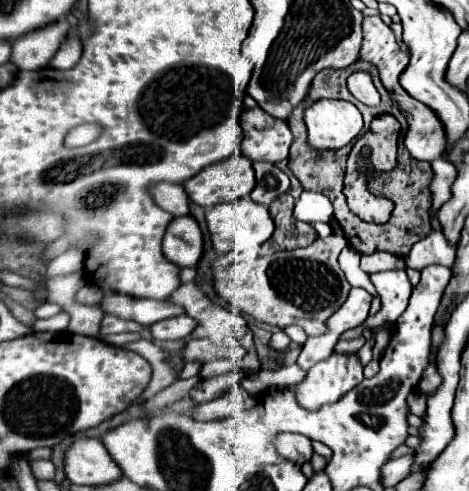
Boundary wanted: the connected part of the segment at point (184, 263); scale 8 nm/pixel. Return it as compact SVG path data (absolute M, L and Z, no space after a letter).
M193 216L171 220L163 238L163 254L179 268L197 268L203 256L203 236Z

